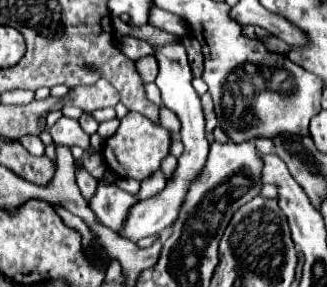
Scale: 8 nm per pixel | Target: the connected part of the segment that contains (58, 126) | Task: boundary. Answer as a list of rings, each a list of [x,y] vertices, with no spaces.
[[[62,117],[60,121],[56,121],[50,127],[50,135],[52,135],[52,139],[54,139],[56,145],[66,145],[66,147],[78,145],[84,151],[90,149],[90,137],[82,131],[82,127],[80,127],[80,123],[76,119]]]

